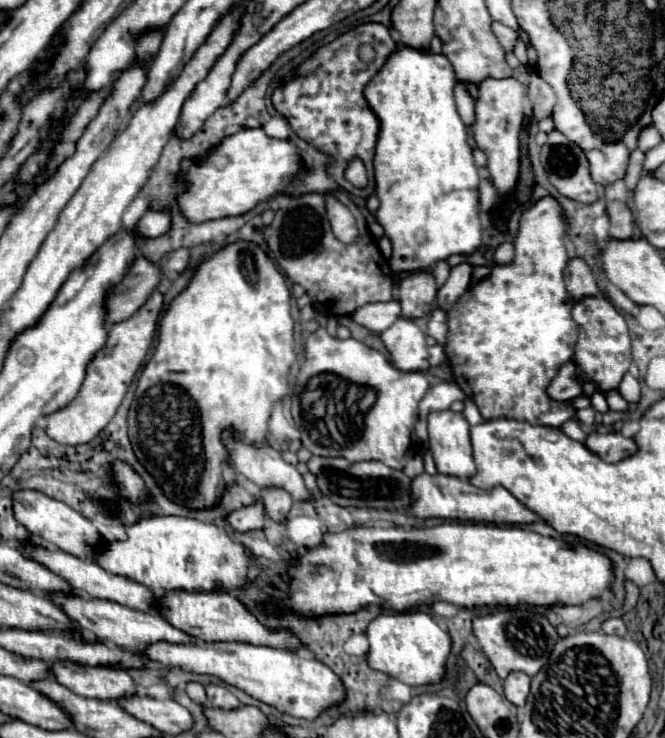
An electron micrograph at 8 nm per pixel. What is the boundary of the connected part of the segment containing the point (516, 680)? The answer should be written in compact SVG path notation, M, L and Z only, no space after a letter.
M511 672L505 678L505 698L515 706L525 706L529 696L529 682L531 678L525 672Z

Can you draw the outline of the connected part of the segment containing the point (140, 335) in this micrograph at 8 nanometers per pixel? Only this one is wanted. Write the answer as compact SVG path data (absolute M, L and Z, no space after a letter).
M155 290L149 296L149 300L129 320L109 326L107 342L89 362L79 394L65 408L47 416L45 432L49 438L53 438L59 444L85 444L93 440L109 424L153 342L153 332L161 306L163 306L163 296L161 292Z

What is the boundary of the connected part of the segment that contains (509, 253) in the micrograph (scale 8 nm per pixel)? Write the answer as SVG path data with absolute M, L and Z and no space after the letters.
M504 242L494 252L494 264L509 264L514 258L514 246L511 242Z

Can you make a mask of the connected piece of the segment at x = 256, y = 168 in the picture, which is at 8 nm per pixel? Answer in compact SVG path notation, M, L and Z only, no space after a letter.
M243 128L237 134L225 136L201 160L181 162L181 182L185 190L177 196L181 214L191 224L239 216L255 204L279 194L299 174L299 152L289 140L269 138L261 128Z

